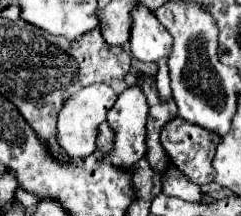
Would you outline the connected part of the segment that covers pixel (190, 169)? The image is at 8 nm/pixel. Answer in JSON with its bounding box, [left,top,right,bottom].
[161,117,219,185]

